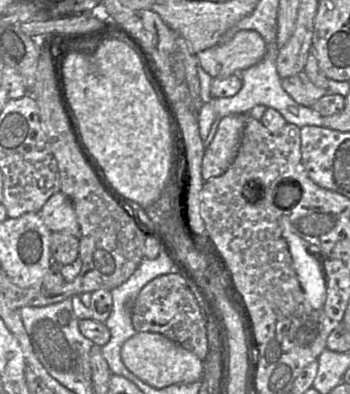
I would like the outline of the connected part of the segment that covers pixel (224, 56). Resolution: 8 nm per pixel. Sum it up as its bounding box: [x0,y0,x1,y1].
[198,30,267,79]

